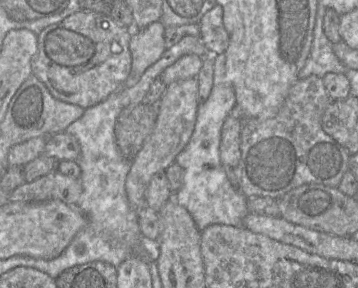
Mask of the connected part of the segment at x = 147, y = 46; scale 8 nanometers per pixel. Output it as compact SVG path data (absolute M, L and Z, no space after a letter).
M161 20L143 29L133 29L129 44L132 68L121 88L136 85L145 71L161 58L166 50L164 32L165 26Z

